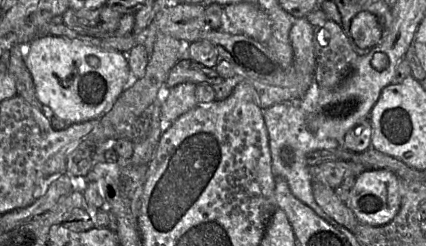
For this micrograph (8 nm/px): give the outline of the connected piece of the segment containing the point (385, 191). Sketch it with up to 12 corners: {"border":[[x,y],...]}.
{"border":[[366,169],[345,204],[360,223],[385,225],[400,209],[400,178]]}

